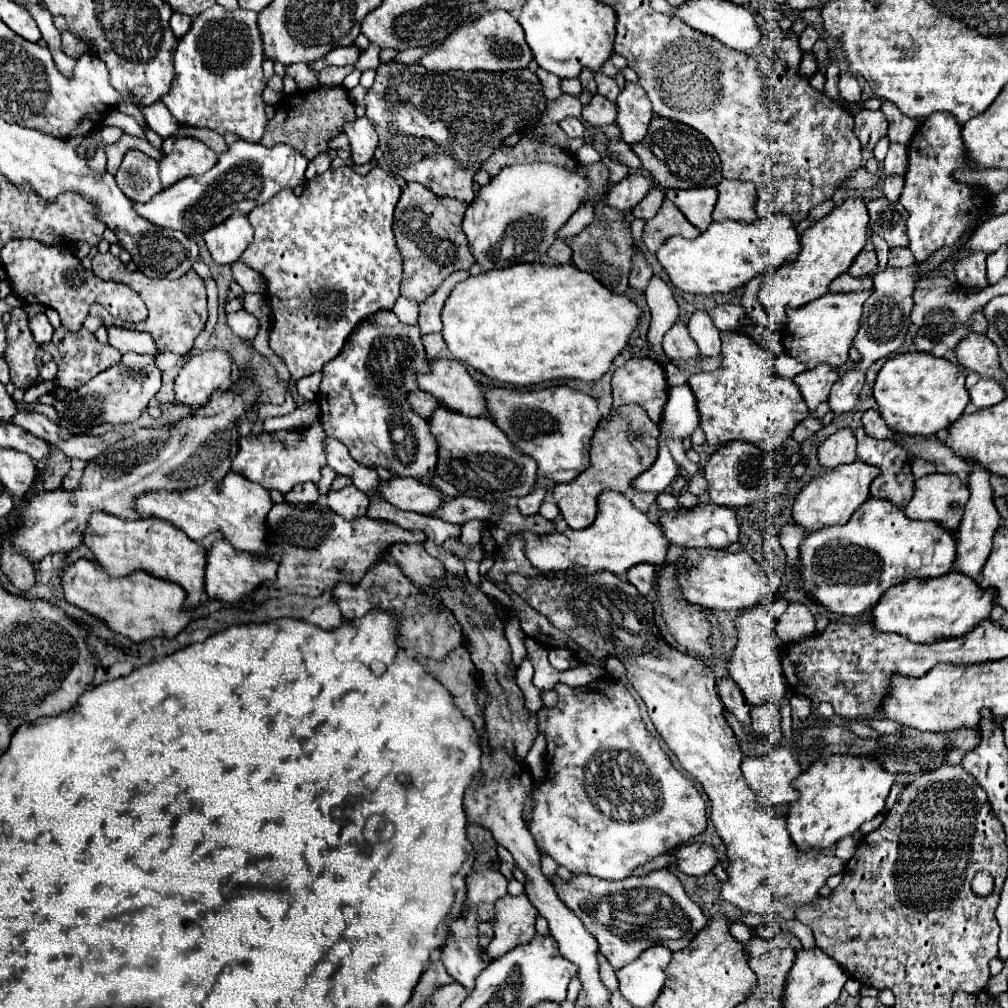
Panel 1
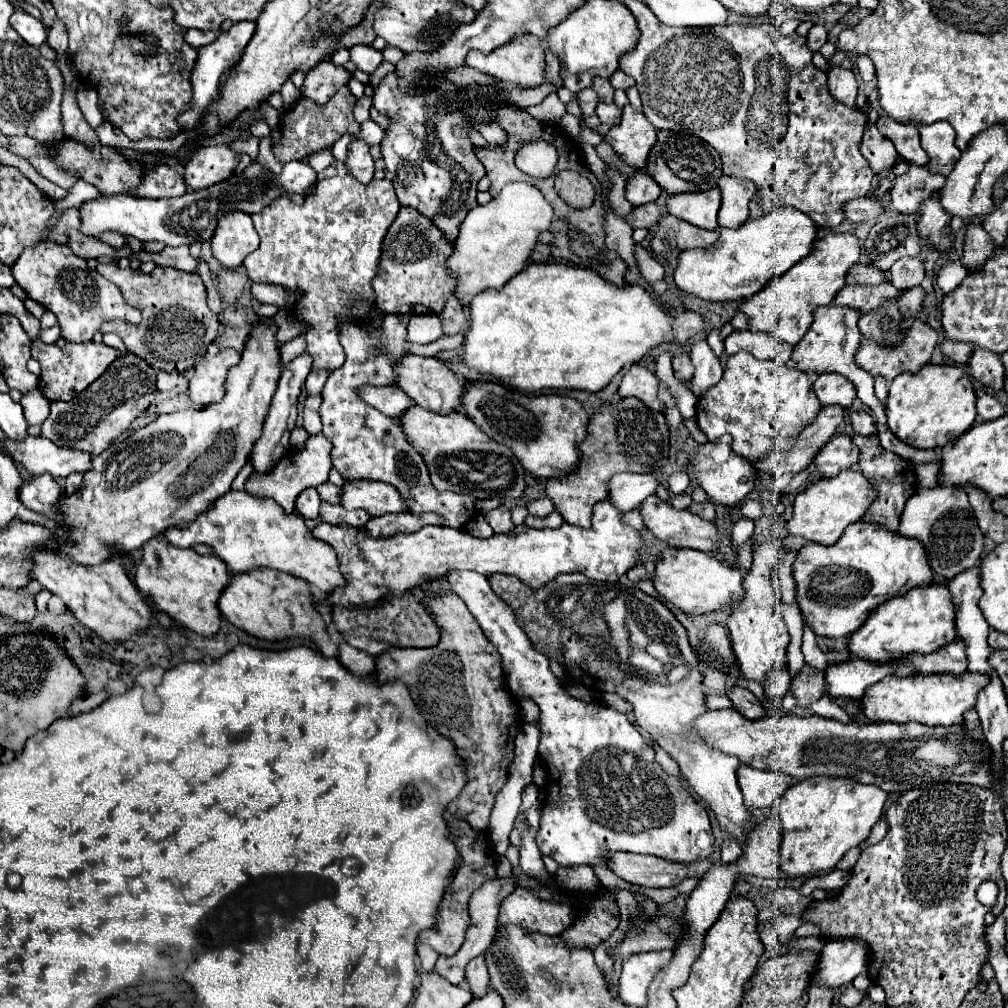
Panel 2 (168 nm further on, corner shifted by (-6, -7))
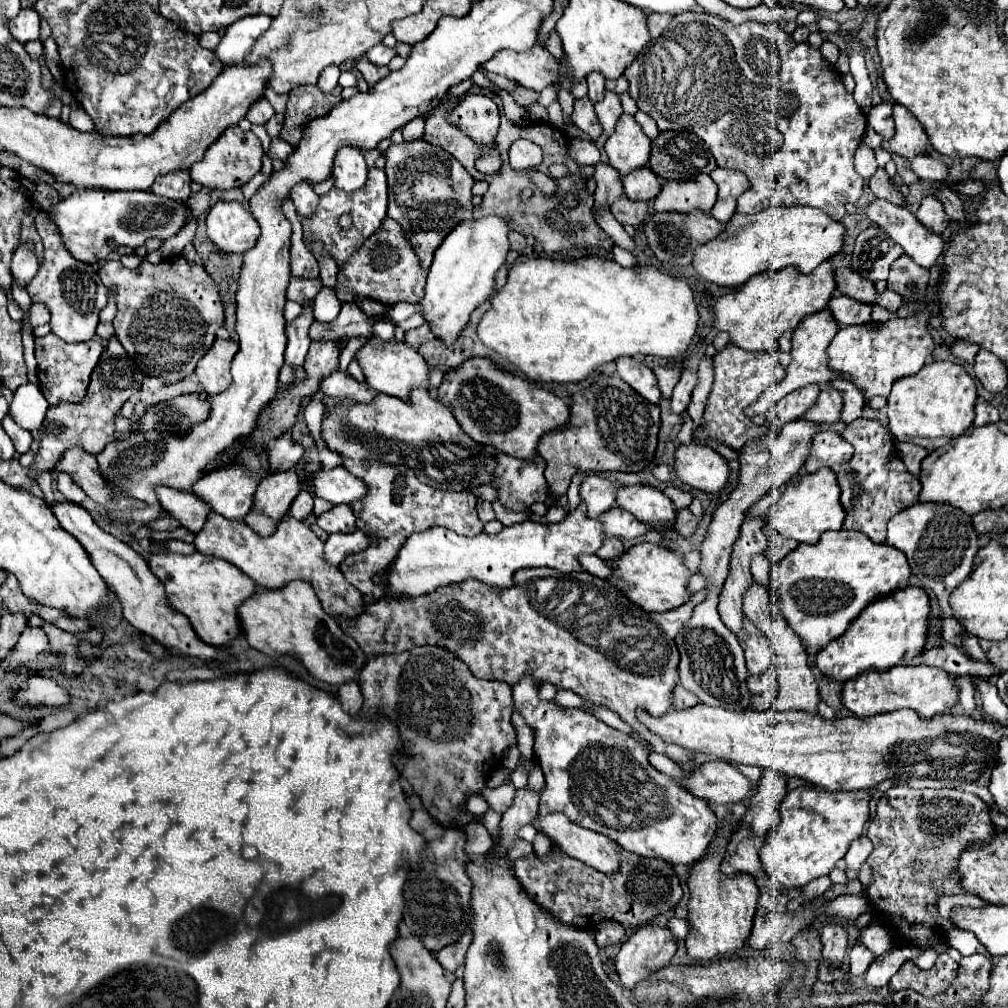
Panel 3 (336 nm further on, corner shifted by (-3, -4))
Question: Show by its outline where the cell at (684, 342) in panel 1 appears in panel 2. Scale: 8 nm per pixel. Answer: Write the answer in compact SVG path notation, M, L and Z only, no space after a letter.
M683 352L683 354L677 354L673 358L673 374L677 380L685 382L689 378L693 378L693 362L689 362L689 354Z

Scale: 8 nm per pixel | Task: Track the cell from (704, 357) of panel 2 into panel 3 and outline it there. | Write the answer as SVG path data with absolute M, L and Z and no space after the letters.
M682 371L682 377L680 377L680 381L678 381L678 385L674 387L674 393L672 393L672 397L670 397L670 411L672 411L672 413L680 415L682 411L686 411L696 383L698 383L698 375L696 375L696 373L692 373L692 371Z

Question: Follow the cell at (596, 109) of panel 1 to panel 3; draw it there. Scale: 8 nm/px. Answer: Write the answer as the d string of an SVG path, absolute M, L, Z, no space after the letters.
M606 91L606 93L604 93L604 99L598 101L598 103L594 103L594 109L596 109L598 121L600 121L602 129L604 129L604 133L606 133L606 135L612 135L618 117L624 113L624 111L622 111L620 97L618 97L616 93Z

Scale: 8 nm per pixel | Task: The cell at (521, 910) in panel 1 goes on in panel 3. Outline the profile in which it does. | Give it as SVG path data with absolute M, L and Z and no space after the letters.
M550 849L546 857L532 853L516 859L514 873L528 895L558 921L586 929L594 929L606 919L614 919L626 929L636 929L650 923L656 915L674 909L682 899L682 887L670 863L640 857L626 849L622 851L622 869L618 869L618 873L600 873L582 861L560 853L558 849Z

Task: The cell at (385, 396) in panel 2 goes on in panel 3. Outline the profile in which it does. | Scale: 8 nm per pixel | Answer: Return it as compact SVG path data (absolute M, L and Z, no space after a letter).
M334 371L328 377L324 377L320 381L318 387L324 395L330 397L348 397L352 401L366 401L370 403L378 393L374 389L370 389L366 383L358 383L354 381L346 371Z

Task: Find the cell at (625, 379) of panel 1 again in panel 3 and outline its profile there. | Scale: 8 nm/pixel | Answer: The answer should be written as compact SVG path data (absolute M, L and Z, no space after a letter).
M620 357L620 359L616 359L616 365L618 365L618 375L630 387L634 387L644 399L648 399L652 403L660 401L660 391L658 391L652 369L648 369L642 361L638 361L634 357Z

